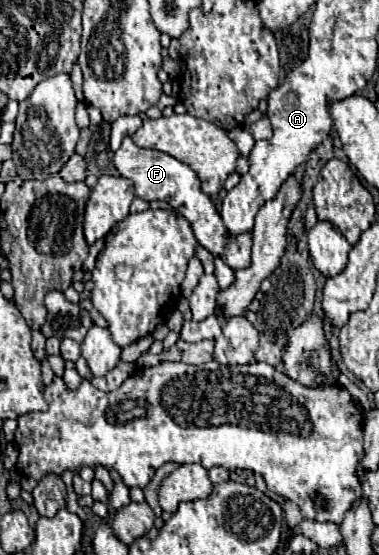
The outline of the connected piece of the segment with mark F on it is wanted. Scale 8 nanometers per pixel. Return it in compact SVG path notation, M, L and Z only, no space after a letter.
M124 136L120 150L114 154L114 166L120 172L120 176L128 178L134 182L134 190L136 196L152 202L152 200L164 200L168 202L174 210L180 210L182 216L186 220L190 220L194 236L198 240L198 244L202 244L206 250L210 250L214 256L222 256L222 260L226 260L226 264L232 270L240 270L240 268L248 268L250 266L250 248L252 248L252 234L244 232L242 236L230 236L222 224L222 216L216 210L214 202L210 200L208 194L202 192L200 188L200 180L198 174L178 162L176 158L158 152L158 150L144 150L138 148L130 136Z

